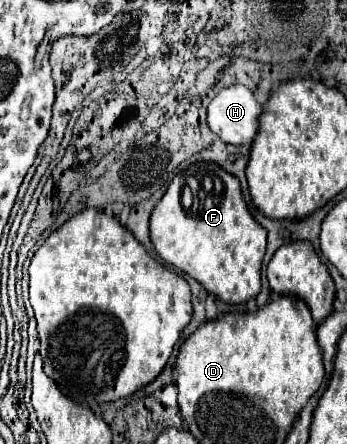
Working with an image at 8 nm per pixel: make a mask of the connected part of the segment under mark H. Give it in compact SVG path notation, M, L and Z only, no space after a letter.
M248 86L224 88L208 106L208 126L226 144L250 144L258 130L262 104Z

